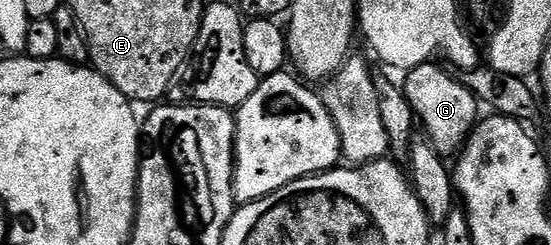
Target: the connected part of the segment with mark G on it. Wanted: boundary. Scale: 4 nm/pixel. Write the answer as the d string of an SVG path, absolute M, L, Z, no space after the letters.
M437 62L421 64L417 68L408 69L409 76L403 83L403 91L413 107L413 114L419 121L420 127L425 127L428 139L436 152L449 158L460 153L465 147L466 140L473 133L473 126L479 119L477 107L479 101L471 90L464 87L456 75L444 72Z

